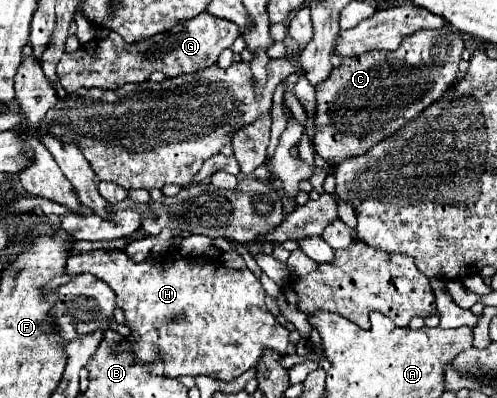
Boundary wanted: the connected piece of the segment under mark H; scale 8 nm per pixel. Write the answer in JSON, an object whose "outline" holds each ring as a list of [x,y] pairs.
{"outline":[[[95,249],[71,255],[67,261],[67,273],[71,277],[91,273],[111,285],[118,299],[117,305],[125,311],[127,327],[133,331],[131,341],[135,355],[141,361],[151,361],[151,357],[159,353],[165,361],[167,377],[209,375],[215,379],[231,381],[245,373],[249,367],[255,367],[265,349],[285,355],[289,345],[289,331],[281,323],[275,323],[277,319],[269,313],[265,305],[265,289],[261,287],[259,279],[249,269],[227,269],[218,260],[193,265],[191,259],[194,258],[179,255],[179,251],[169,251],[169,257],[149,253],[145,261],[135,263],[125,251]]]}

